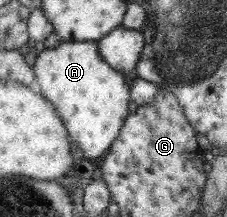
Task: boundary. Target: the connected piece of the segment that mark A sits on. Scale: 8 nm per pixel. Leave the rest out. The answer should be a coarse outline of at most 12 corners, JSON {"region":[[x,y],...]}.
{"region":[[96,41],[36,54],[39,93],[87,161],[108,152],[129,86]]}

